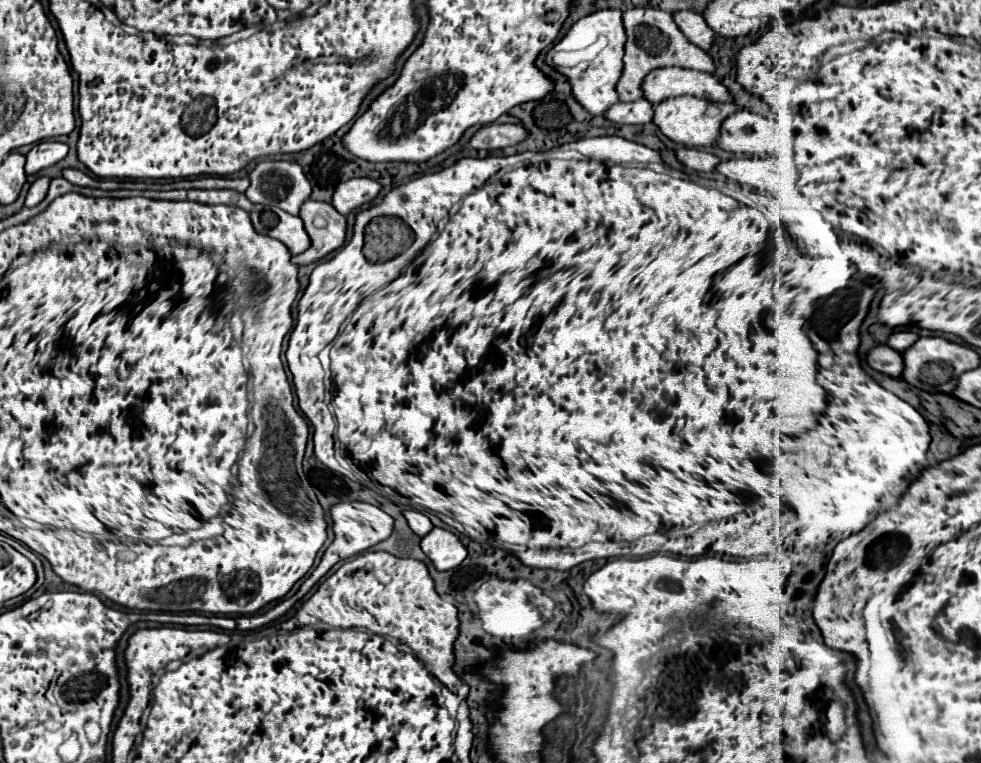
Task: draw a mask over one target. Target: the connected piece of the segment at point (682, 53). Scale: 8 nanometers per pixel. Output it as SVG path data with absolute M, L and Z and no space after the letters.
M632 8L624 12L624 26L626 26L626 54L624 54L624 76L618 82L620 102L634 102L642 100L642 80L648 72L664 66L680 66L680 68L696 68L708 74L714 74L714 60L706 56L706 50L690 44L684 32L674 24L672 14L666 10L656 8Z

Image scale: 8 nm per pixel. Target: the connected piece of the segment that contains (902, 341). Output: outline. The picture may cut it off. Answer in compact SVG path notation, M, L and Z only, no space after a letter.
M900 330L900 332L894 332L890 338L888 338L888 346L892 346L894 350L898 352L904 352L910 344L914 344L914 340L918 340L918 334L910 332L910 330Z

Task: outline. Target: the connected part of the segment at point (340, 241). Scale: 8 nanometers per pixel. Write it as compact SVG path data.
M306 200L300 210L300 218L304 220L312 246L302 254L292 256L292 264L304 266L304 264L318 262L330 252L344 246L346 228L348 228L346 216L342 216L332 204Z

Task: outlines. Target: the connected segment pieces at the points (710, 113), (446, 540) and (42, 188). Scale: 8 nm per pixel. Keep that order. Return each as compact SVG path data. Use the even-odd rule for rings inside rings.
M678 96L678 98L670 98L670 100L664 100L664 102L654 106L654 124L670 140L684 144L684 146L702 148L702 146L714 146L716 144L716 138L720 136L722 120L726 116L738 112L738 110L740 108L736 104L716 104L716 102L694 98L694 96Z
M434 528L422 538L422 552L432 560L436 570L452 570L466 558L466 548L460 544L458 536L444 530Z
M42 176L42 178L38 178L32 186L30 186L30 190L28 190L28 196L26 196L26 206L28 208L34 208L34 206L38 206L44 198L46 198L46 192L48 192L48 184L50 184L50 178L46 178L46 176Z

